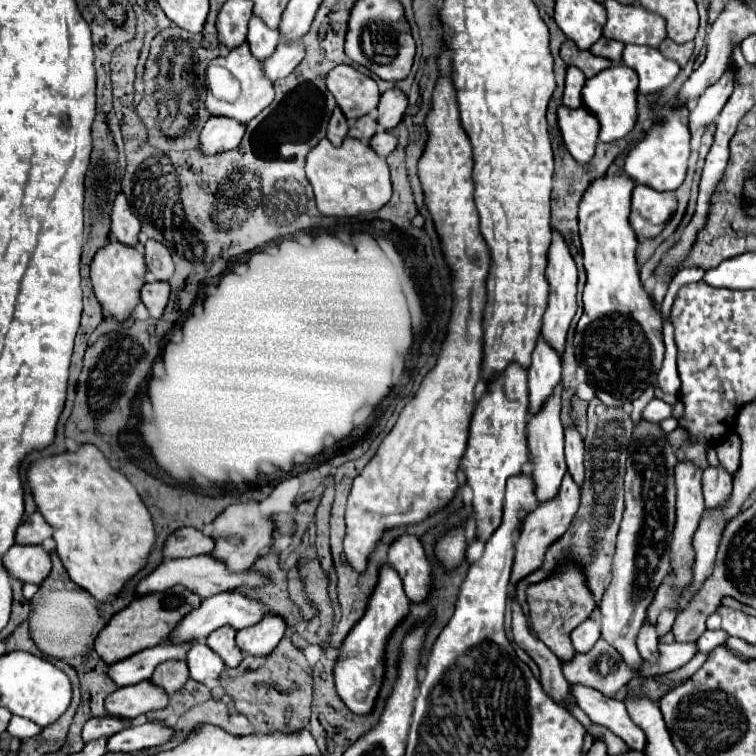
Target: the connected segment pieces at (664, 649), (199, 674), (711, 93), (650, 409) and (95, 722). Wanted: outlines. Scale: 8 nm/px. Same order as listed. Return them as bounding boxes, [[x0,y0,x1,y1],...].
[[636,643,698,677],[186,643,226,683],[690,71,734,131],[643,399,672,423],[82,717,122,743]]

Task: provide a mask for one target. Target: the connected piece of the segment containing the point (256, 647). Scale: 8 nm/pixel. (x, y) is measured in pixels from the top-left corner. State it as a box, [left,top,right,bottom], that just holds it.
[236,615,286,657]

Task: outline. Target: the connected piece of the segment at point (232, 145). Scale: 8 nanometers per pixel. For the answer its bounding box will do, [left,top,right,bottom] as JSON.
[200,117,246,155]

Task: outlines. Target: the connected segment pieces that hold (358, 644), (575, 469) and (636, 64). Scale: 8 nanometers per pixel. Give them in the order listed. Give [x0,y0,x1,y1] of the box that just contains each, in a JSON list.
[[334,565,410,715],[566,429,584,489],[622,45,680,95]]

